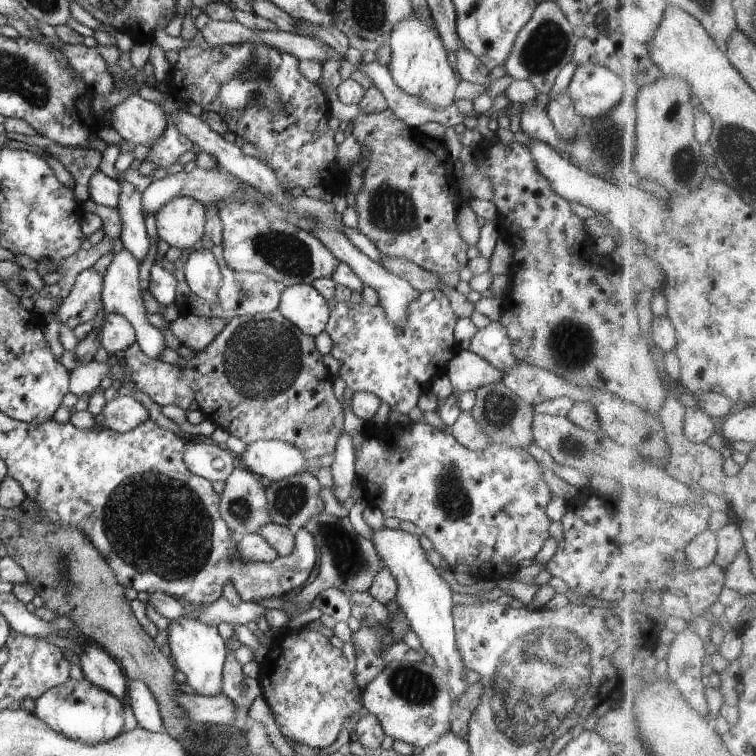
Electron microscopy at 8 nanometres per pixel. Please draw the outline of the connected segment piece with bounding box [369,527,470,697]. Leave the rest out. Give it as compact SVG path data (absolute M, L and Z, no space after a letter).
M383 527L374 529L369 539L374 543L383 566L392 573L397 584L395 596L400 612L408 619L409 627L416 633L427 654L432 656L435 665L445 672L448 678L446 687L453 696L460 696L470 684L464 678L467 670L456 642L453 625L454 591L442 579L439 569L430 564L418 536L399 528Z

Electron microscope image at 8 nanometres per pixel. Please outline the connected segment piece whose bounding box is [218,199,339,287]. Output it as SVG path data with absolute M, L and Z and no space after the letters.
M227 199L219 204L219 217L223 224L223 257L225 264L235 271L265 274L274 282L289 287L332 276L339 260L321 239L286 221L270 222L265 214L250 205L232 203Z

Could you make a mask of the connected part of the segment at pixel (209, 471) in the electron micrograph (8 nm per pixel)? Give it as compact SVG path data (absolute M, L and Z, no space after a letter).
M190 442L184 449L183 461L193 475L211 483L217 480L224 482L238 465L238 455L217 444Z

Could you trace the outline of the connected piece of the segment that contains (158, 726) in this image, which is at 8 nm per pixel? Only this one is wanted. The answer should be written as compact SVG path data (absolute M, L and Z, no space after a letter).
M128 680L126 699L133 710L138 727L153 733L165 732L160 708L147 684Z

